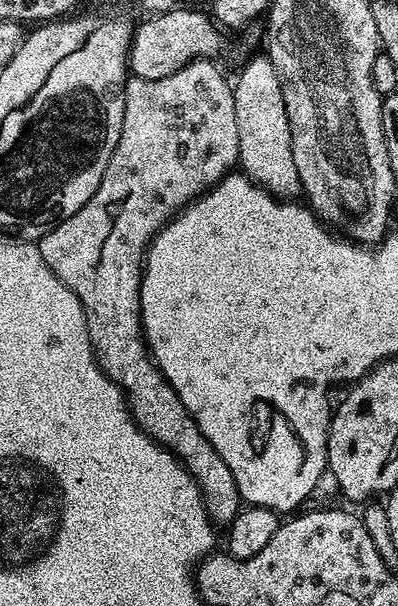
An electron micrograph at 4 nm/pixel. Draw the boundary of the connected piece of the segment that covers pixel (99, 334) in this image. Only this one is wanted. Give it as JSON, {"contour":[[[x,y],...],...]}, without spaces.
{"contour":[[[209,58],[193,60],[187,66],[175,70],[175,74],[171,74],[167,78],[137,80],[135,84],[137,88],[133,88],[133,86],[126,87],[123,130],[119,134],[119,142],[115,146],[115,154],[111,154],[111,162],[107,162],[107,170],[103,174],[103,182],[99,182],[99,190],[95,190],[95,194],[91,194],[89,201],[75,214],[71,214],[71,218],[59,222],[47,235],[36,241],[36,245],[39,254],[43,258],[43,262],[47,262],[47,266],[59,278],[59,282],[63,282],[63,286],[67,286],[67,290],[71,290],[79,298],[79,302],[85,311],[85,325],[87,326],[89,341],[93,347],[93,357],[97,359],[97,365],[100,366],[101,371],[108,374],[121,387],[122,392],[125,393],[125,400],[129,404],[129,411],[133,413],[133,420],[151,439],[159,444],[164,444],[185,465],[185,469],[193,475],[195,482],[201,488],[201,496],[205,499],[205,509],[209,512],[210,521],[214,525],[220,526],[222,524],[222,526],[225,526],[236,518],[243,504],[235,478],[231,474],[231,470],[227,470],[227,462],[223,462],[223,458],[219,458],[219,454],[215,454],[215,446],[211,446],[211,442],[207,442],[207,438],[203,438],[199,426],[195,426],[191,414],[187,414],[183,402],[179,402],[179,396],[175,394],[175,390],[165,381],[163,374],[154,364],[152,356],[149,355],[149,347],[145,344],[145,332],[141,328],[141,278],[145,263],[145,249],[148,248],[153,237],[178,212],[182,212],[197,197],[205,195],[210,188],[214,188],[223,177],[230,175],[239,164],[239,130],[235,123],[233,84],[230,81],[225,81],[224,74],[213,64],[216,63]]]}

